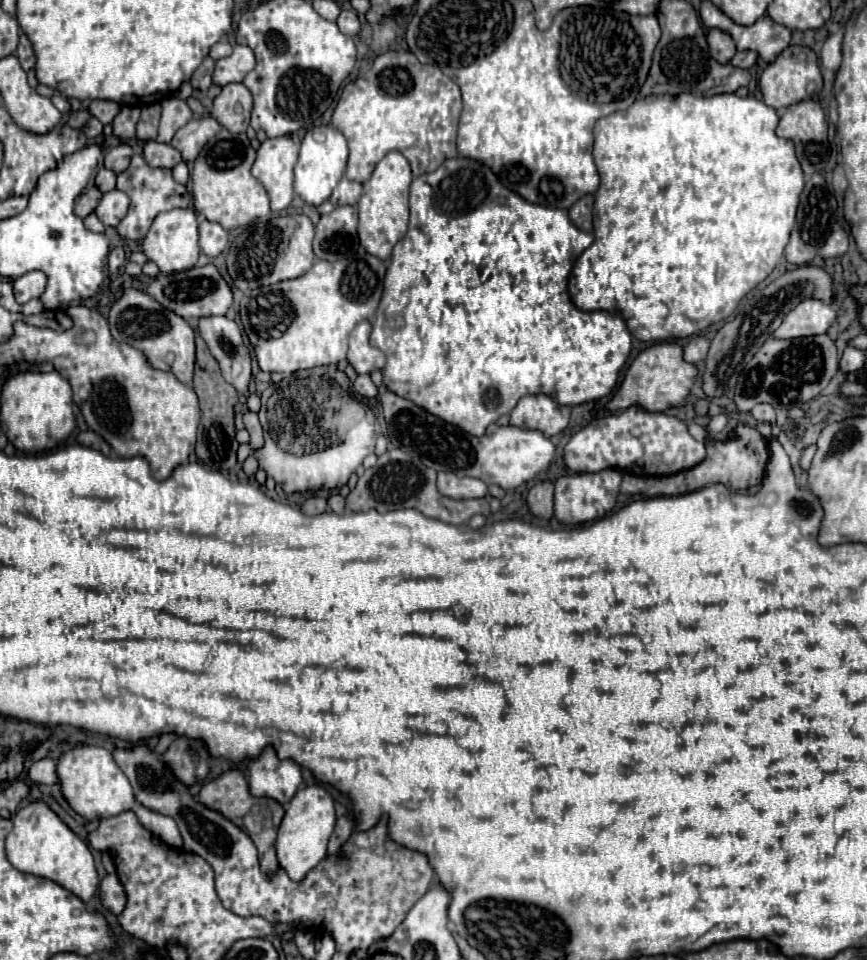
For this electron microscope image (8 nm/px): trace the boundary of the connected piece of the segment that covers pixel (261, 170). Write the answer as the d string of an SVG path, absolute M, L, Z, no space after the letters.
M291 136L267 138L257 150L253 176L265 186L271 198L271 210L287 210L293 202L293 168L299 158L299 146Z

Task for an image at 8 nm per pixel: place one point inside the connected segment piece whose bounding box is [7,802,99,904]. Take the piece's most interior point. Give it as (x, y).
(40, 844)

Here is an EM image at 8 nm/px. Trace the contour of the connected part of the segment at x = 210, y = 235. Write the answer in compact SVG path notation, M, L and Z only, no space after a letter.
M201 220L199 222L199 248L207 256L219 256L229 242L229 234L217 222Z

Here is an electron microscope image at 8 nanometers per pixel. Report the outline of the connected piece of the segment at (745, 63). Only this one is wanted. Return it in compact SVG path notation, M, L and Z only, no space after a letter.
M751 50L737 52L737 54L733 56L733 60L731 60L731 64L737 66L737 68L751 68L755 62L757 62L757 54L751 52Z

